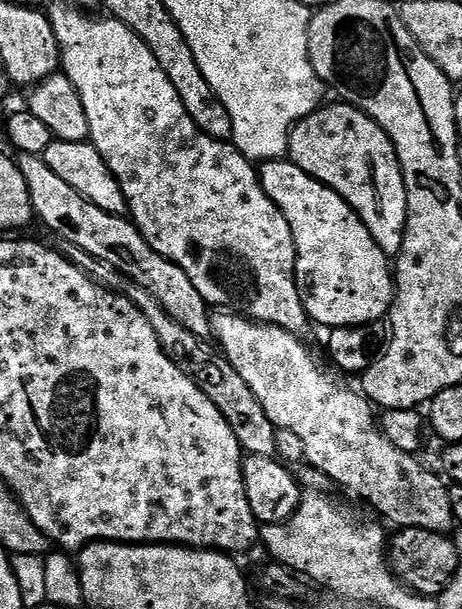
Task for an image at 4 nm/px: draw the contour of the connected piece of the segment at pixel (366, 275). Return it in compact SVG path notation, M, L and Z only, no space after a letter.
M268 161L259 168L258 174L266 197L278 205L282 217L286 217L290 225L290 233L294 233L296 284L309 320L313 324L321 323L324 329L360 327L363 323L381 322L391 312L394 302L394 271L389 256L376 244L370 229L366 229L364 222L356 215L356 210L332 187L319 183L297 163Z

